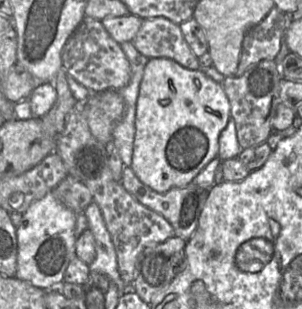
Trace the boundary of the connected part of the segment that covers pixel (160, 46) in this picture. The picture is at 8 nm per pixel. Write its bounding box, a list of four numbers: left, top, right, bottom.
[131,17,200,70]

